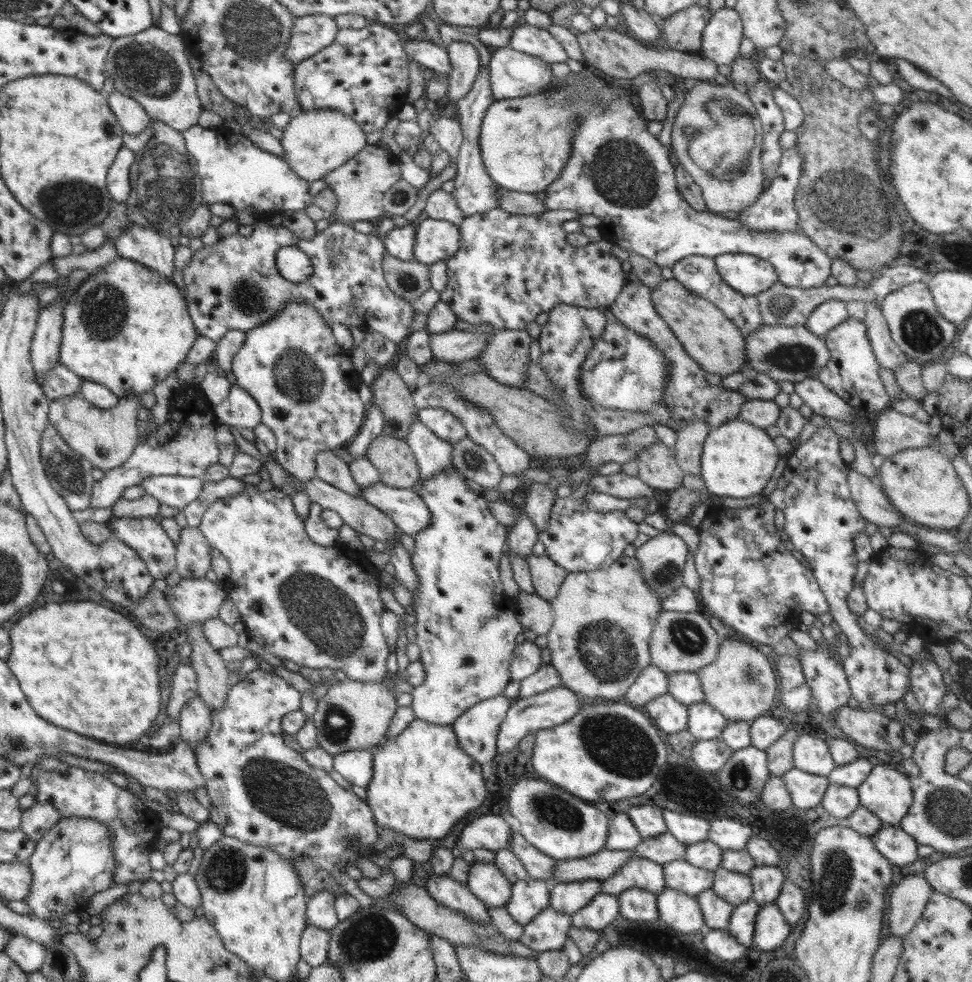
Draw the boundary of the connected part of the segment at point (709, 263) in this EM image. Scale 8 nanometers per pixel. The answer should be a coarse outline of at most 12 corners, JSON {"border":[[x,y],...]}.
{"border":[[687,256],[674,279],[709,300],[744,338],[763,318],[755,296],[720,276],[715,258]]}

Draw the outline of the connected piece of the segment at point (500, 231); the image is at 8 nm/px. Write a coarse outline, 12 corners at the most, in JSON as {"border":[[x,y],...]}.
{"border":[[571,210],[467,216],[439,300],[526,330],[560,303],[608,308],[630,277]]}

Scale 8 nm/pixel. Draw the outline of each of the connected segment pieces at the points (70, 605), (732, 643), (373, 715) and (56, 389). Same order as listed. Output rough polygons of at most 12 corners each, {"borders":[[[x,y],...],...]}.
{"borders":[[[94,602],[7,626],[38,716],[122,745],[155,728],[154,643]],[[724,637],[695,673],[703,701],[751,725],[778,676],[756,646]],[[382,682],[329,685],[310,717],[335,757],[372,750],[397,709]],[[58,363],[38,379],[49,401],[76,396],[81,379]]]}

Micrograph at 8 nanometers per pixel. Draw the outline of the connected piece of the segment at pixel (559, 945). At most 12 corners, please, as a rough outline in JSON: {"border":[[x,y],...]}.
{"border":[[548,906],[516,941],[536,954],[562,950],[570,915]]}

